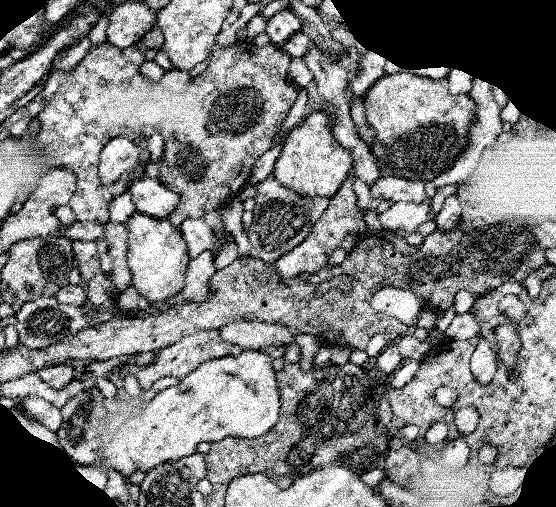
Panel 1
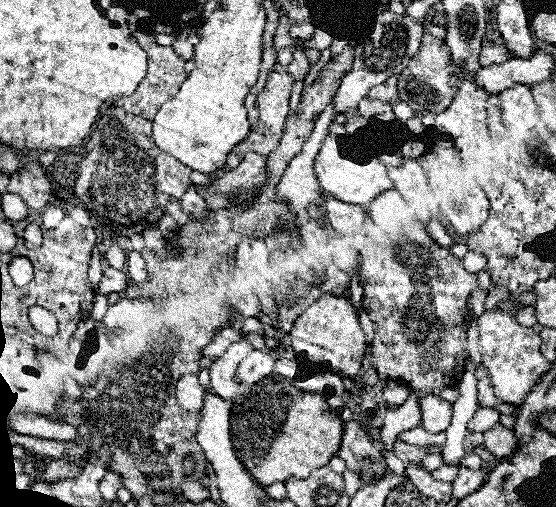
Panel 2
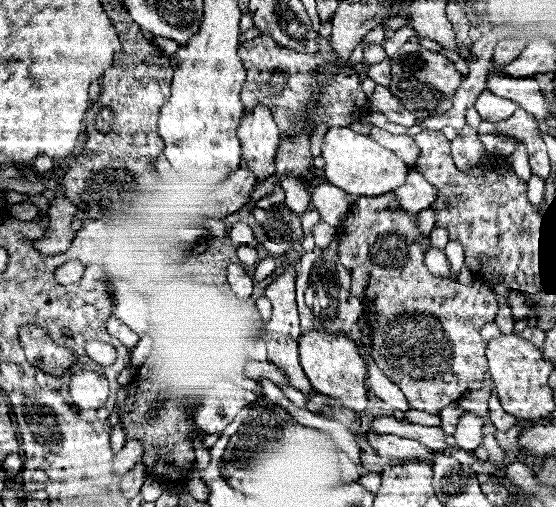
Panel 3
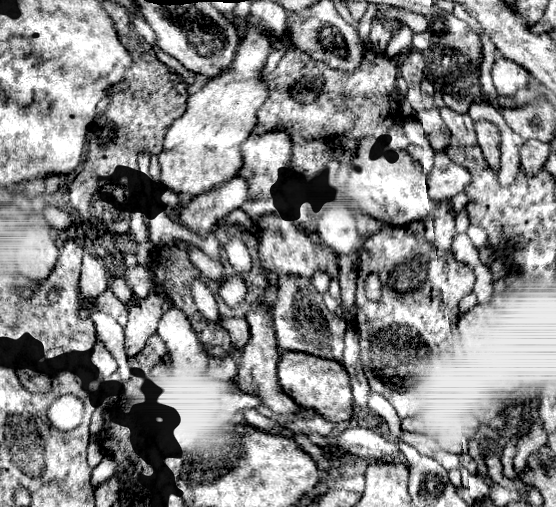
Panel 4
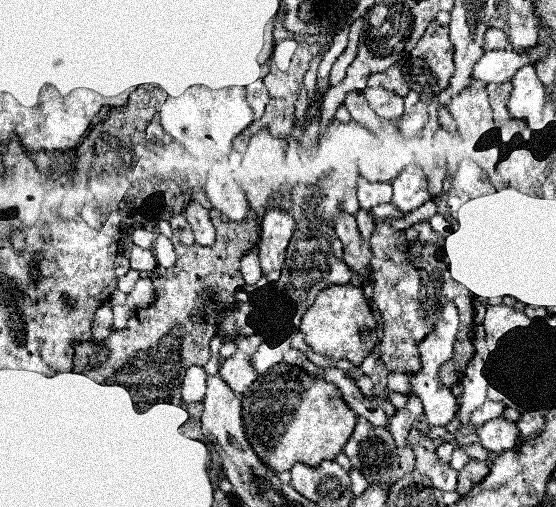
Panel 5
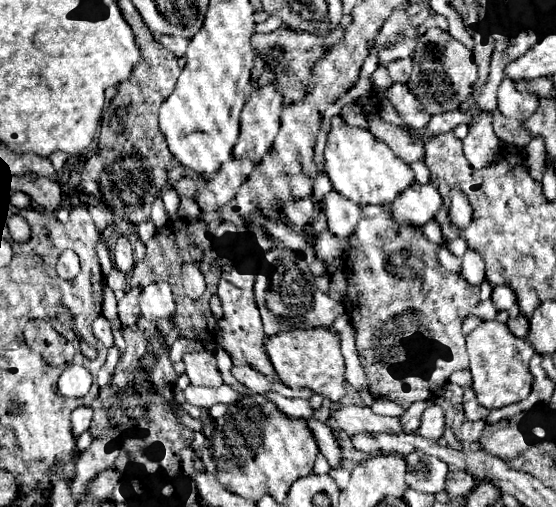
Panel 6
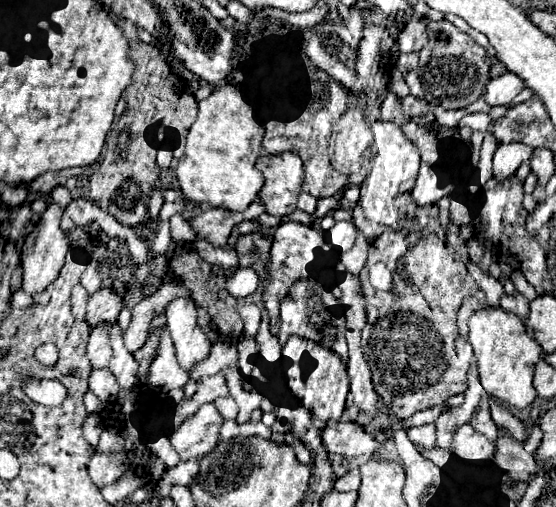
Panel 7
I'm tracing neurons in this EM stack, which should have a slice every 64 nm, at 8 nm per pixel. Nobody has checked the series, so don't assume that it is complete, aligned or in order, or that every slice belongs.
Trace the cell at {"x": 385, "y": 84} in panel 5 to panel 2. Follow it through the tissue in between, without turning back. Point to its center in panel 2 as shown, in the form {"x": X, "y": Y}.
{"x": 388, "y": 92}

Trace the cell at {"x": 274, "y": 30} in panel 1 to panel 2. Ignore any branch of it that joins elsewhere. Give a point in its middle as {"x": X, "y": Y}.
{"x": 437, "y": 413}

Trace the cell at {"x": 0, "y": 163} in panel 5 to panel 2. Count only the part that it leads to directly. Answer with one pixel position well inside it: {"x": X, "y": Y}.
{"x": 0, "y": 181}

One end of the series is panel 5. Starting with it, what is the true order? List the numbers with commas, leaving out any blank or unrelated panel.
5, 2, 1, 6, 3, 4, 7

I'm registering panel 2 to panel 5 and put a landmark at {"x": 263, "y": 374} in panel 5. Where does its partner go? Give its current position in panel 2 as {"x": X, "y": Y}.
{"x": 255, "y": 381}

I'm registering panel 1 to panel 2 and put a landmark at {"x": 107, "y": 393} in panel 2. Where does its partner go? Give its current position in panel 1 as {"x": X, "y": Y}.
{"x": 509, "y": 274}

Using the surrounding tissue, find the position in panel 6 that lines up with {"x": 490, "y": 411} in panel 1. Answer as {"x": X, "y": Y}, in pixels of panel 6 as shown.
{"x": 29, "y": 284}

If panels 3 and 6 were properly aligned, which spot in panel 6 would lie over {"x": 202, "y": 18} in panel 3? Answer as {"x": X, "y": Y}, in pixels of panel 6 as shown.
{"x": 209, "y": 16}

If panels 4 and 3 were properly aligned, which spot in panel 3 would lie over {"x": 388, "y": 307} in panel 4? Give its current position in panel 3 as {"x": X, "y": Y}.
{"x": 402, "y": 290}

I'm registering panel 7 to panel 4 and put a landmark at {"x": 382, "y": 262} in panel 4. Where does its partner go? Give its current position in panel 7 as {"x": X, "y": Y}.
{"x": 387, "y": 256}

